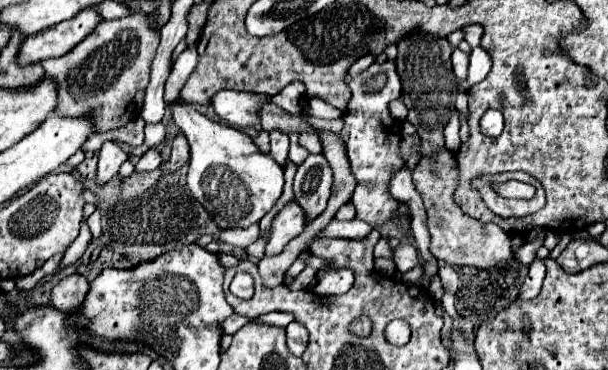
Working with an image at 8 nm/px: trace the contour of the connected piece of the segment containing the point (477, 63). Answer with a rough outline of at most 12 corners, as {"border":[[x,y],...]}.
{"border":[[482,47],[472,49],[464,89],[486,79],[492,67]]}

